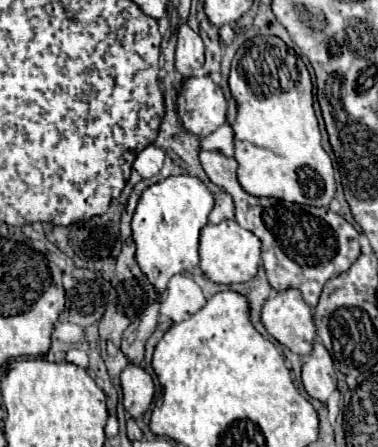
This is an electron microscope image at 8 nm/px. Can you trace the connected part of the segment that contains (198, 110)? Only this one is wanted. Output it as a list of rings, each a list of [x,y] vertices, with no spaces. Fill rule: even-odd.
[[[208,75],[188,79],[176,95],[176,107],[182,127],[196,137],[208,137],[226,123],[228,101]]]

